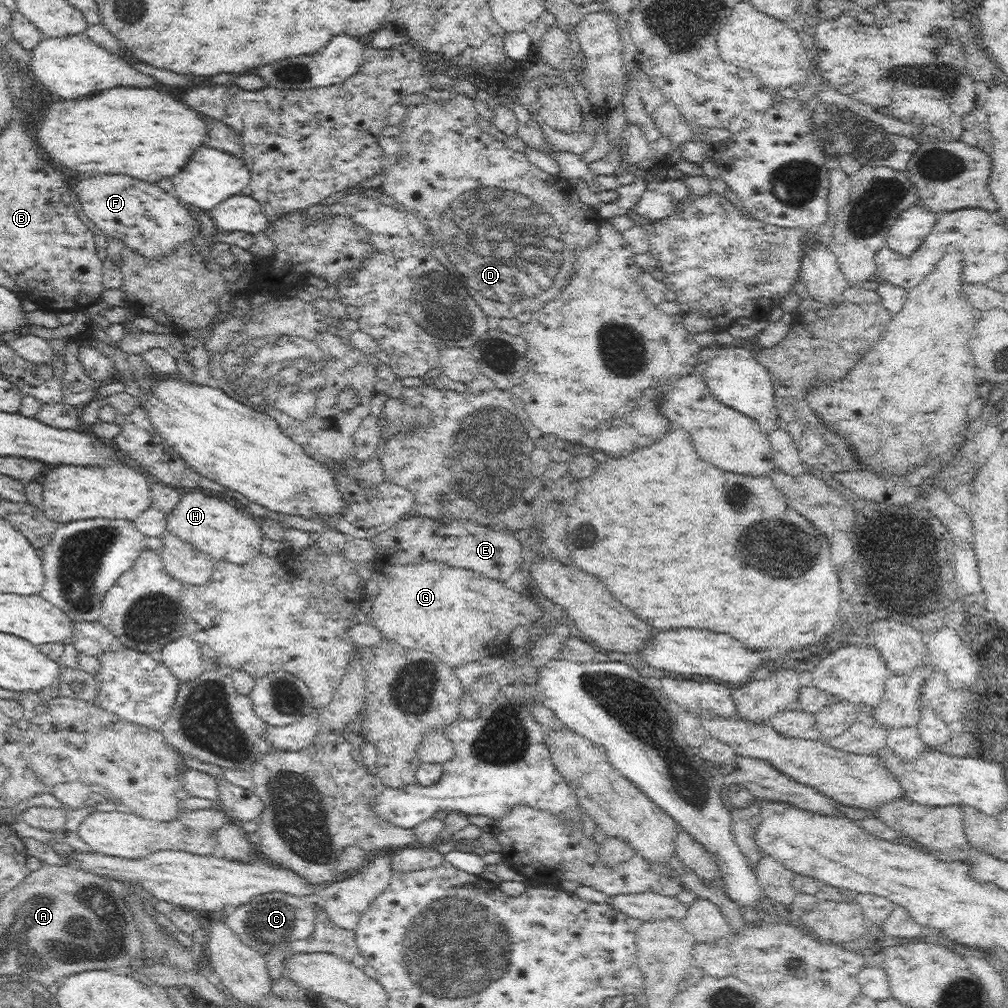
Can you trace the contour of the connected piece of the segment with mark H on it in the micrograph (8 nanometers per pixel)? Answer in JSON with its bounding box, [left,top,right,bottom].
[166,490,264,564]

